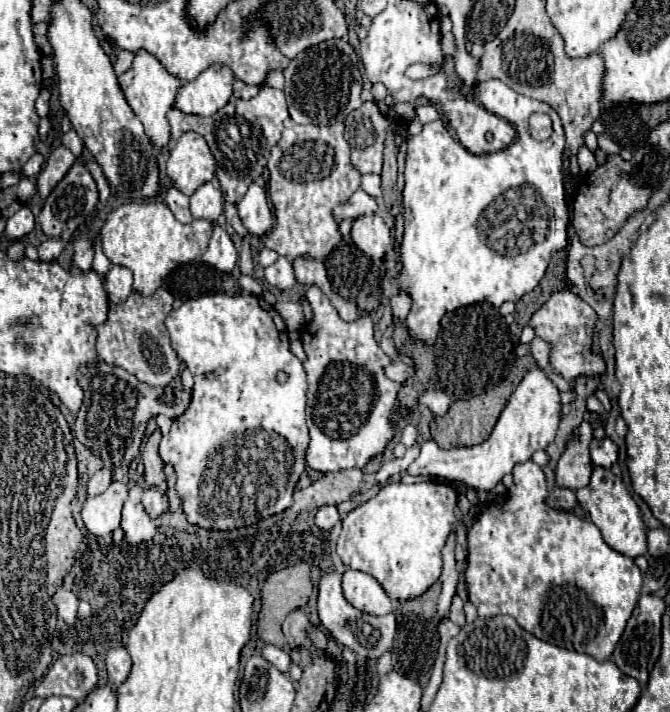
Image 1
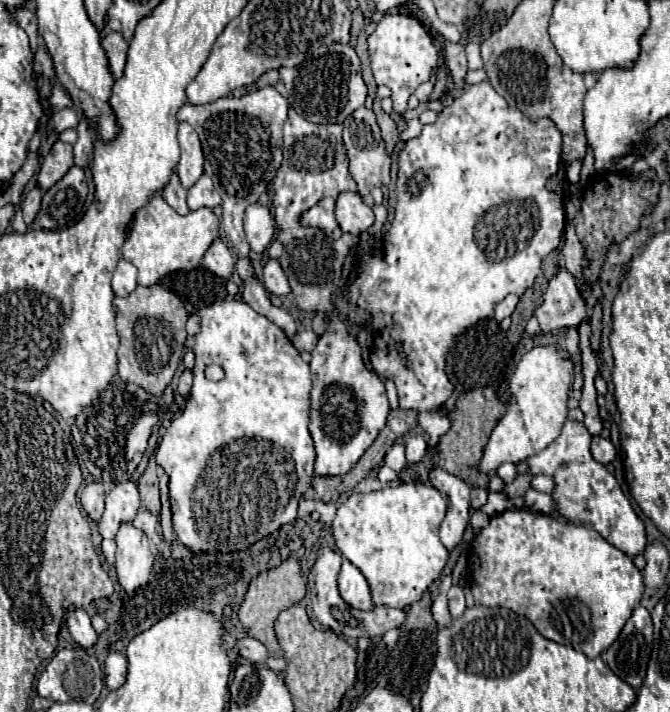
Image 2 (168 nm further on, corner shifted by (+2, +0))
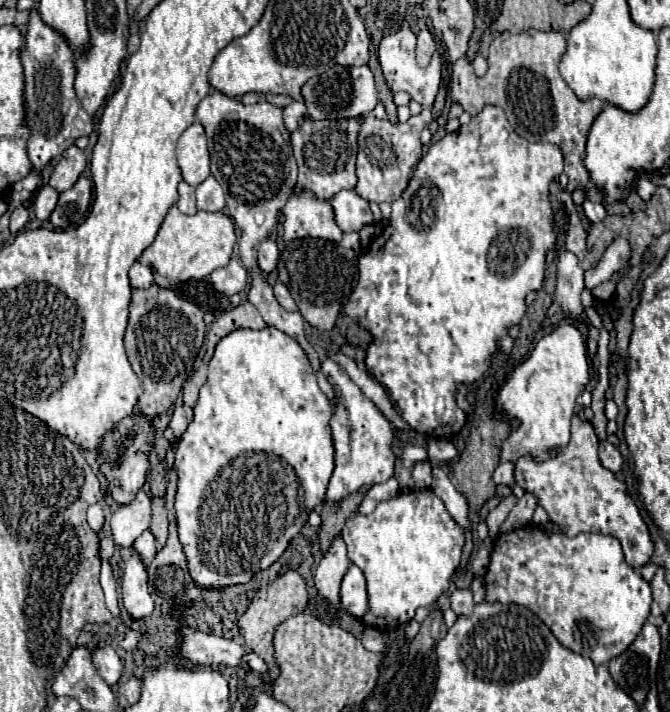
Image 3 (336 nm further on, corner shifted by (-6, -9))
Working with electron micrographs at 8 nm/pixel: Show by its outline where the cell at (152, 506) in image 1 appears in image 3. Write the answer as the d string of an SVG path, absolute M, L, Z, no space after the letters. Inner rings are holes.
M146 530L146 532L136 540L134 550L136 550L146 562L150 562L150 560L156 556L156 538L154 538L154 534L152 534L150 530Z

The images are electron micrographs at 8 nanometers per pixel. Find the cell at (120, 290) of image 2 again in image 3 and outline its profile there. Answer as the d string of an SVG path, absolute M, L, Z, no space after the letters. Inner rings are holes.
M134 262L130 268L130 286L132 288L148 288L154 282L152 270L148 266L142 266L140 262Z

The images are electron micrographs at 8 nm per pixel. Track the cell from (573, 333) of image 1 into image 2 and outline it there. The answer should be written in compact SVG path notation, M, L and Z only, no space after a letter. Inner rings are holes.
M560 269L548 283L544 303L534 313L542 331L556 331L562 327L578 327L586 317L586 301L580 297L574 275Z

